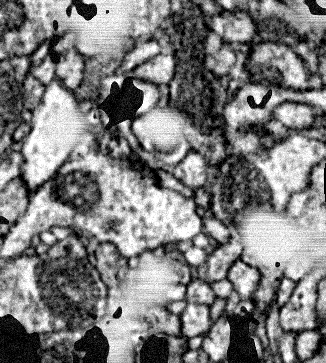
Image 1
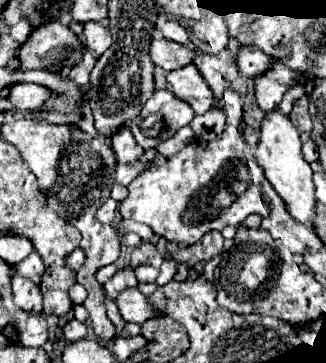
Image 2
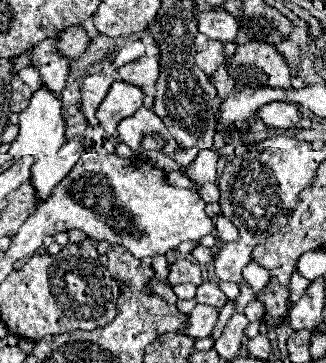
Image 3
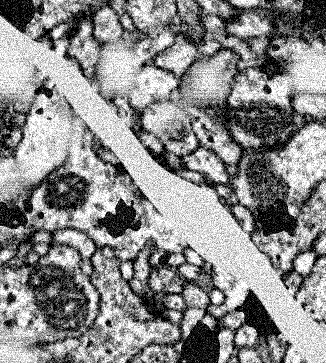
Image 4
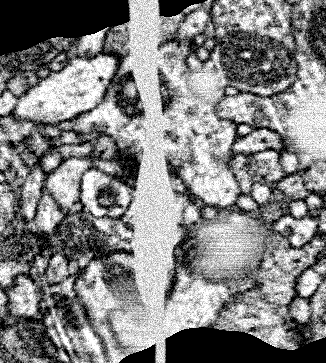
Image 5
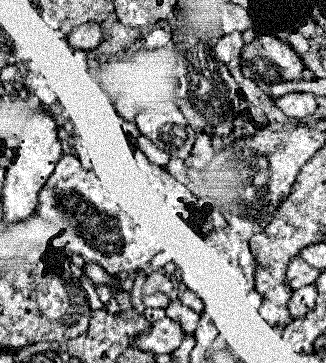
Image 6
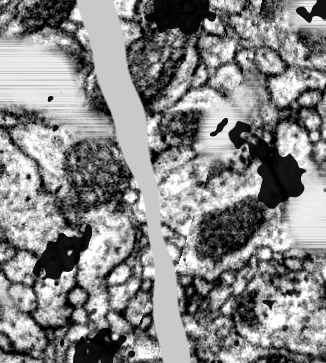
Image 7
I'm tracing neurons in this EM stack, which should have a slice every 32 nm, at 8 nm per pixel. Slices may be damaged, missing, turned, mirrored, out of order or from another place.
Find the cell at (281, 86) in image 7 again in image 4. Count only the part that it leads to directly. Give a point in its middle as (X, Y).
(83, 47)

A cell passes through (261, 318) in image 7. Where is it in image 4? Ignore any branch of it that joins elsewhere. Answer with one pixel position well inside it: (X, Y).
(28, 306)

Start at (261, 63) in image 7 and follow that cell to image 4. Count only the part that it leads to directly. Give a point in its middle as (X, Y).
(108, 30)

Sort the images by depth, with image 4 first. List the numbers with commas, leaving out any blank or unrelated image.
4, 5, 1, 3, 2, 6, 7

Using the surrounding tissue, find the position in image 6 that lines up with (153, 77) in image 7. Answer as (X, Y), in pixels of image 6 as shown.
(204, 92)

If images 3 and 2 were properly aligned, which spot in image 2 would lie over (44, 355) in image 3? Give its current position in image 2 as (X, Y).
(286, 338)

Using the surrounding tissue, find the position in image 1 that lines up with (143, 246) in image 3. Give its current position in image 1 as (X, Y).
(131, 246)

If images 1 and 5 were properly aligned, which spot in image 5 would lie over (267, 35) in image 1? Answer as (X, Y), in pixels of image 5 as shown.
(35, 324)

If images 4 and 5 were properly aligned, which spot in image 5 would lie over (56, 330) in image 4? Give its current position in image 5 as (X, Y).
(285, 49)

